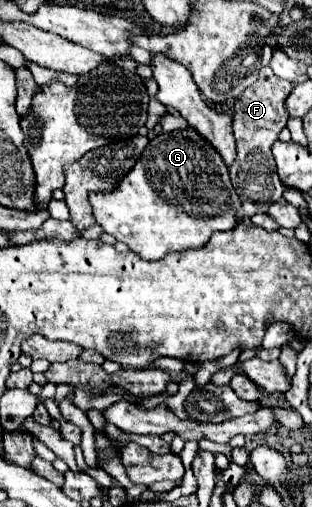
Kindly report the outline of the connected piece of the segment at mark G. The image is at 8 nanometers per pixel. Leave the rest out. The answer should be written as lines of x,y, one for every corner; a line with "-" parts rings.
192,127
156,135
120,185
106,195
92,193
90,203
94,207
96,223
106,233
116,237
116,241
124,241
134,253
150,261
164,259
168,253
184,249
202,249
202,245
210,241
212,233
230,231
238,225
236,211
240,209
240,197
236,197
236,189
232,189
224,159

